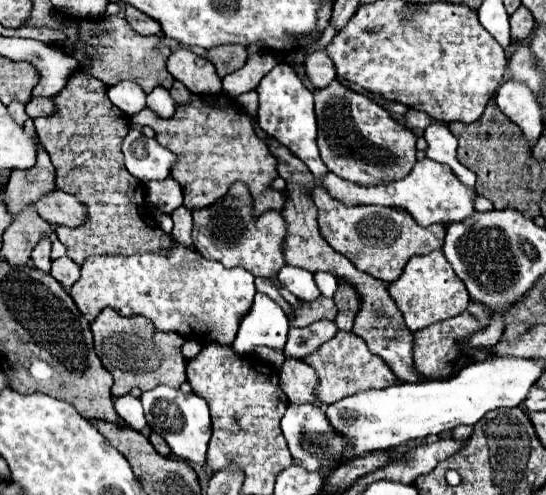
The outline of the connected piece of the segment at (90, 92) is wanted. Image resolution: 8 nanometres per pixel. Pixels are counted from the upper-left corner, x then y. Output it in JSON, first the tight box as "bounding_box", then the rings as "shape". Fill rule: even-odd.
{"bounding_box":[34,72,170,264],"shape":[[[76,72],[52,100],[56,104],[54,114],[34,118],[38,142],[50,154],[56,168],[56,188],[76,196],[86,206],[86,222],[78,228],[54,226],[54,234],[66,246],[66,256],[82,264],[92,254],[166,250],[170,236],[162,232],[146,208],[144,184],[134,180],[122,164],[120,144],[130,126],[126,124],[128,116],[108,100],[106,84]]]}

